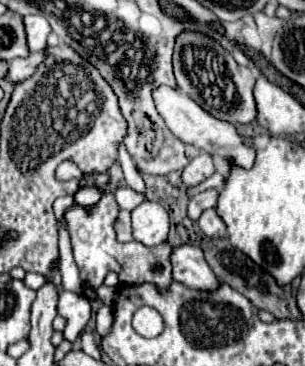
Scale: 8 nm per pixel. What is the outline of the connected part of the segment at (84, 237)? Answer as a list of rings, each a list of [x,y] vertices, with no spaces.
[[[104,193],[100,203],[92,207],[90,211],[78,205],[72,205],[70,211],[66,211],[66,221],[68,221],[68,231],[72,239],[72,251],[74,251],[74,261],[80,269],[80,277],[84,285],[88,287],[100,287],[106,273],[116,271],[120,275],[120,283],[126,285],[136,285],[136,283],[156,283],[160,289],[166,289],[172,283],[172,265],[170,265],[170,243],[162,243],[156,247],[146,247],[138,241],[130,243],[120,243],[116,241],[114,233],[114,217],[118,217],[118,203],[112,193]]]

